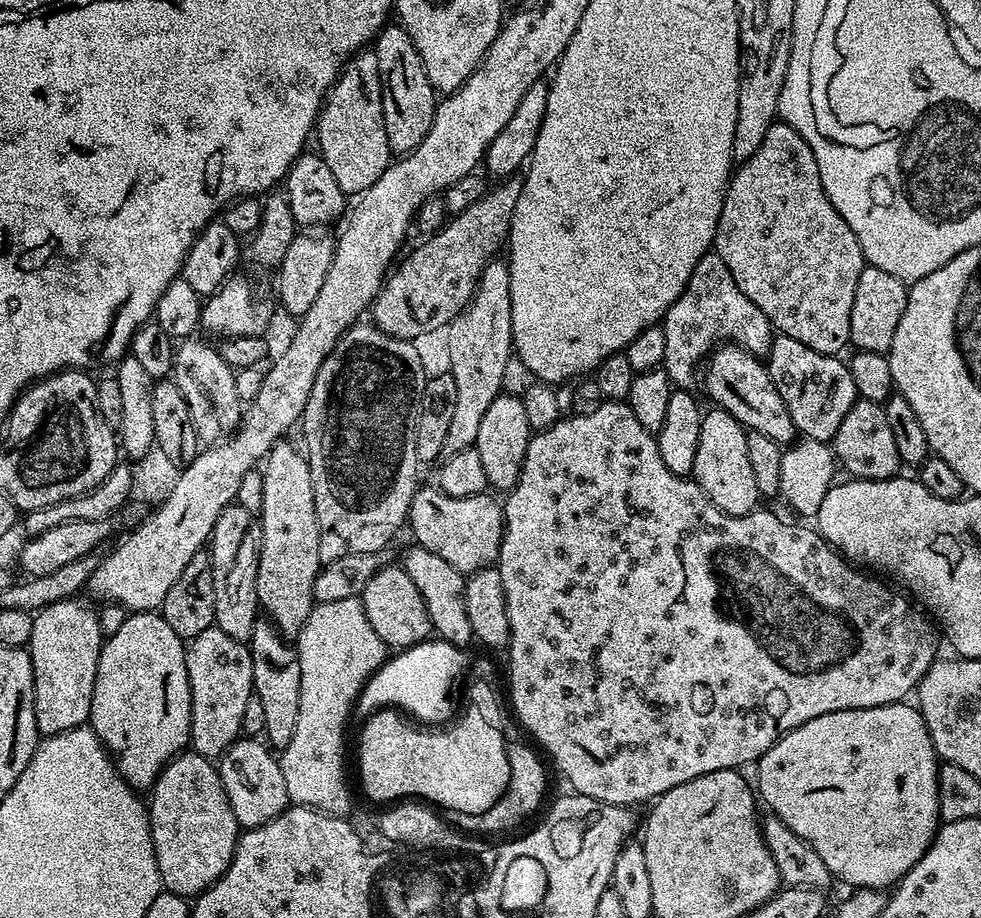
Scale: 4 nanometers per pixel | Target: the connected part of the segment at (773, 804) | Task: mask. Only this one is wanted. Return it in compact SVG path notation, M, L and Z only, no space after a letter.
M899 702L869 708L843 708L837 712L824 712L820 716L815 716L813 720L807 720L805 724L789 728L772 747L767 748L755 765L757 768L754 784L758 789L759 799L763 803L764 800L768 803L767 811L771 815L777 816L782 822L786 822L786 826L790 826L790 830L794 830L794 834L798 834L803 840L810 842L810 846L814 846L814 850L818 850L822 862L826 862L826 866L832 871L833 877L837 881L845 880L846 883L852 884L853 889L884 890L893 882L899 881L900 877L922 858L922 854L932 845L932 840L938 831L938 821L940 820L938 784L936 782L938 757L919 707L909 704Z

